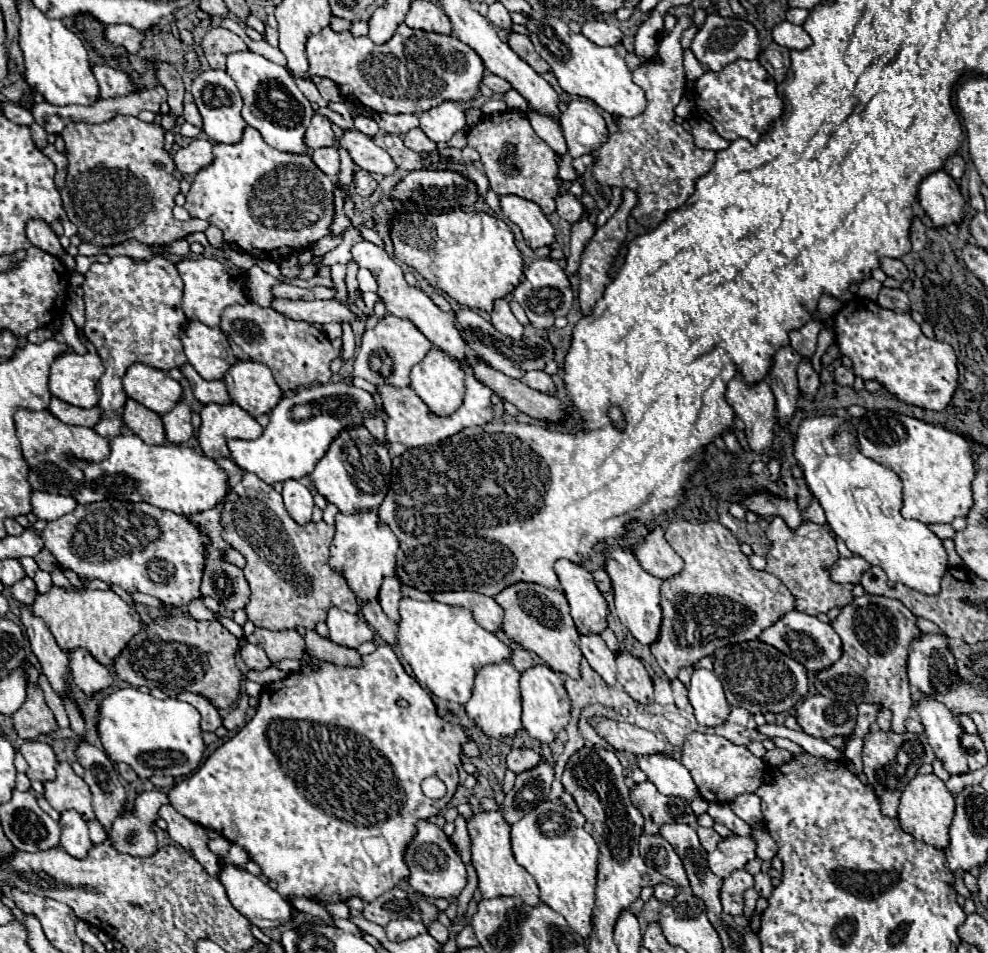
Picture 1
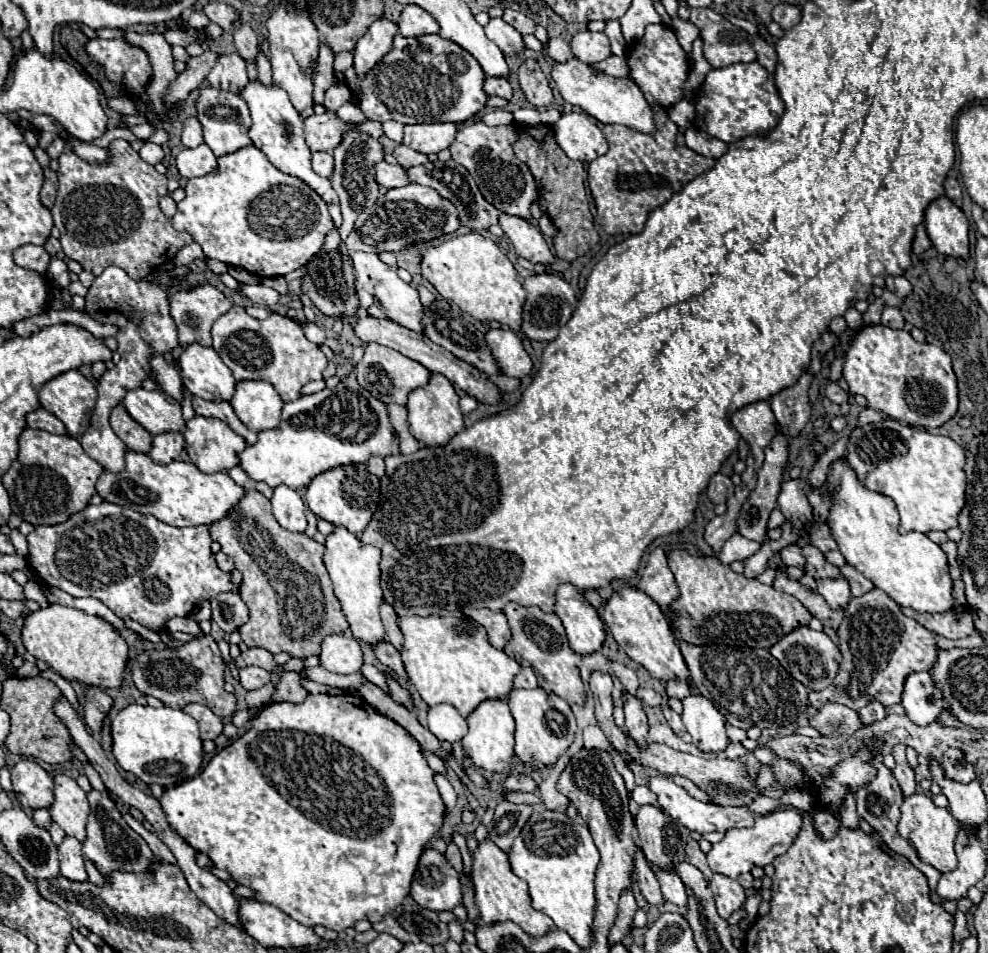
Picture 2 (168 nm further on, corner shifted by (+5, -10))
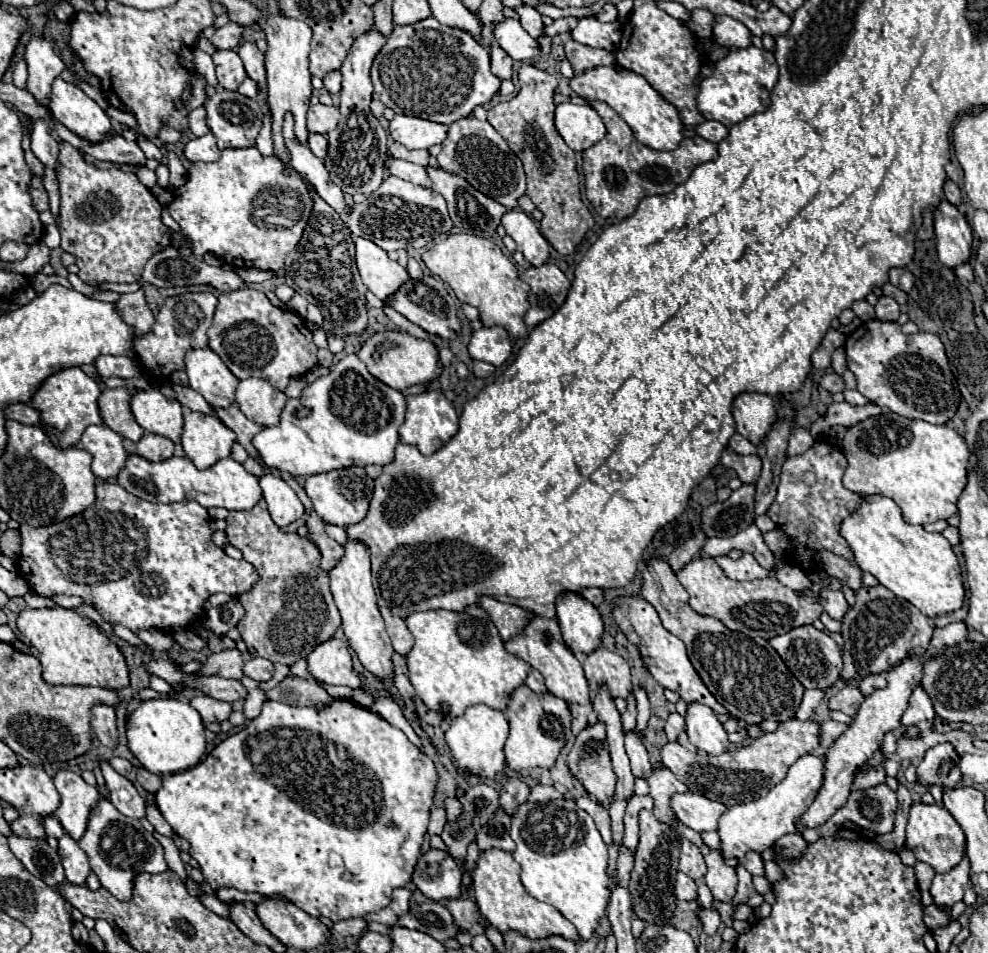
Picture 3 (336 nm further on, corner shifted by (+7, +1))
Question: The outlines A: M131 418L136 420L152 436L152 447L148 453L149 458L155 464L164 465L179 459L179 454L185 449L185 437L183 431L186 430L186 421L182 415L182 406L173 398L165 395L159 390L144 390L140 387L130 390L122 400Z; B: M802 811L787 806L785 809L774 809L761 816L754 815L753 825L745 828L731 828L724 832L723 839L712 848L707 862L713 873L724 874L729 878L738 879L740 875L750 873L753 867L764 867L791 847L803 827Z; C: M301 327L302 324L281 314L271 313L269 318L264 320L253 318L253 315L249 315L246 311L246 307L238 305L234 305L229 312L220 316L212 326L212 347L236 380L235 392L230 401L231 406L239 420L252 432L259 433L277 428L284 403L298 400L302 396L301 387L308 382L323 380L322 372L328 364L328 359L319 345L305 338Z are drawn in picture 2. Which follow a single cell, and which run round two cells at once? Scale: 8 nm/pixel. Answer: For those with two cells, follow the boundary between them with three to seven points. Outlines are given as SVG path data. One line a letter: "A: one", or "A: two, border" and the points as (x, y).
A: two, border (182, 433), (180, 431), (165, 431), (152, 437)
B: one
C: two, border (236, 382), (247, 379), (268, 381), (283, 403)

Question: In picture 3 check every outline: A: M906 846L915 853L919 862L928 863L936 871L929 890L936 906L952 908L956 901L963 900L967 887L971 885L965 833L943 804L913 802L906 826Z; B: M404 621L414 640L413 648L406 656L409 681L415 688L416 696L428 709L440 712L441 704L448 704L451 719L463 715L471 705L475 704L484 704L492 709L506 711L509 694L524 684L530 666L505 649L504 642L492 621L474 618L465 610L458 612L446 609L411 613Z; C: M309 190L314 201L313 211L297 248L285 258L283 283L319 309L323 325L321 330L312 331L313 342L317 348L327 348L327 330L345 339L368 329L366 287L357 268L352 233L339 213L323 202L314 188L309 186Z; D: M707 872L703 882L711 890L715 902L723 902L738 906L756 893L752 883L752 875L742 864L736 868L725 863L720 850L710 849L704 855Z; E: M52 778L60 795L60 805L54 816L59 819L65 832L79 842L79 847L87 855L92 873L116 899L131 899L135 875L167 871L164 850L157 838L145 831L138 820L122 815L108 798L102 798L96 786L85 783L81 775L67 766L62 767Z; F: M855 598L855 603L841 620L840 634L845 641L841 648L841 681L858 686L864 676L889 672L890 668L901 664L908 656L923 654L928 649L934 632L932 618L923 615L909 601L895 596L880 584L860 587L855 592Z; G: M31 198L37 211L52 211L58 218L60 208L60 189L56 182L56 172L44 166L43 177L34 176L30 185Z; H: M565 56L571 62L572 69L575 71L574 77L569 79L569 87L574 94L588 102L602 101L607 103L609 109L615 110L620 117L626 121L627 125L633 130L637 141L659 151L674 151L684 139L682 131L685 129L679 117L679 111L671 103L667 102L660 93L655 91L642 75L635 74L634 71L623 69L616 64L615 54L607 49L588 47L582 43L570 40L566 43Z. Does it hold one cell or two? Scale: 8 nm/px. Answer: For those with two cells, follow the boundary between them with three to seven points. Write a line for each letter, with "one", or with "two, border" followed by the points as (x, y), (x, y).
A: two, border (965, 853), (949, 870), (936, 873)
B: one
C: one
D: two, border (736, 868), (737, 885), (735, 896), (731, 900), (732, 903)
E: two, border (102, 798), (90, 809), (85, 830), (78, 841)
F: one
G: two, border (42, 178), (42, 185), (46, 191), (50, 209)
H: two, border (616, 64), (591, 66), (575, 74)

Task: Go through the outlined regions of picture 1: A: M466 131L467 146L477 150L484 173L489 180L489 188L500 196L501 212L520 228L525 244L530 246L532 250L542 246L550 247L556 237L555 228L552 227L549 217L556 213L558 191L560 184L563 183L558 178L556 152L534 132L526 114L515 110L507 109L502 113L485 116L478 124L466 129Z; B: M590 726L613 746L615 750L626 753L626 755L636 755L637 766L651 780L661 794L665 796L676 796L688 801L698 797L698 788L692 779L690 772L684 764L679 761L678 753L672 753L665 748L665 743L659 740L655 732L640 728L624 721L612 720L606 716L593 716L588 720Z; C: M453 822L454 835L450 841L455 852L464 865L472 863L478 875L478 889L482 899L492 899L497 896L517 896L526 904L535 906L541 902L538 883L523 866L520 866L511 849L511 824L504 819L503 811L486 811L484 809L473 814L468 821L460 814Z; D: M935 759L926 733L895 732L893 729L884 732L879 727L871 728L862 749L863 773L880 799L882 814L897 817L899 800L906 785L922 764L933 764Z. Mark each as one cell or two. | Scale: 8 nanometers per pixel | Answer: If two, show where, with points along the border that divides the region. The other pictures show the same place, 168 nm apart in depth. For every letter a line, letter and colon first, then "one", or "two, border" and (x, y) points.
A: two, border (500, 196), (506, 193), (514, 193), (525, 197), (533, 201), (548, 217)
B: two, border (636, 755), (661, 752), (677, 757)
C: two, border (467, 821), (466, 828), (470, 839), (471, 862)
D: one

